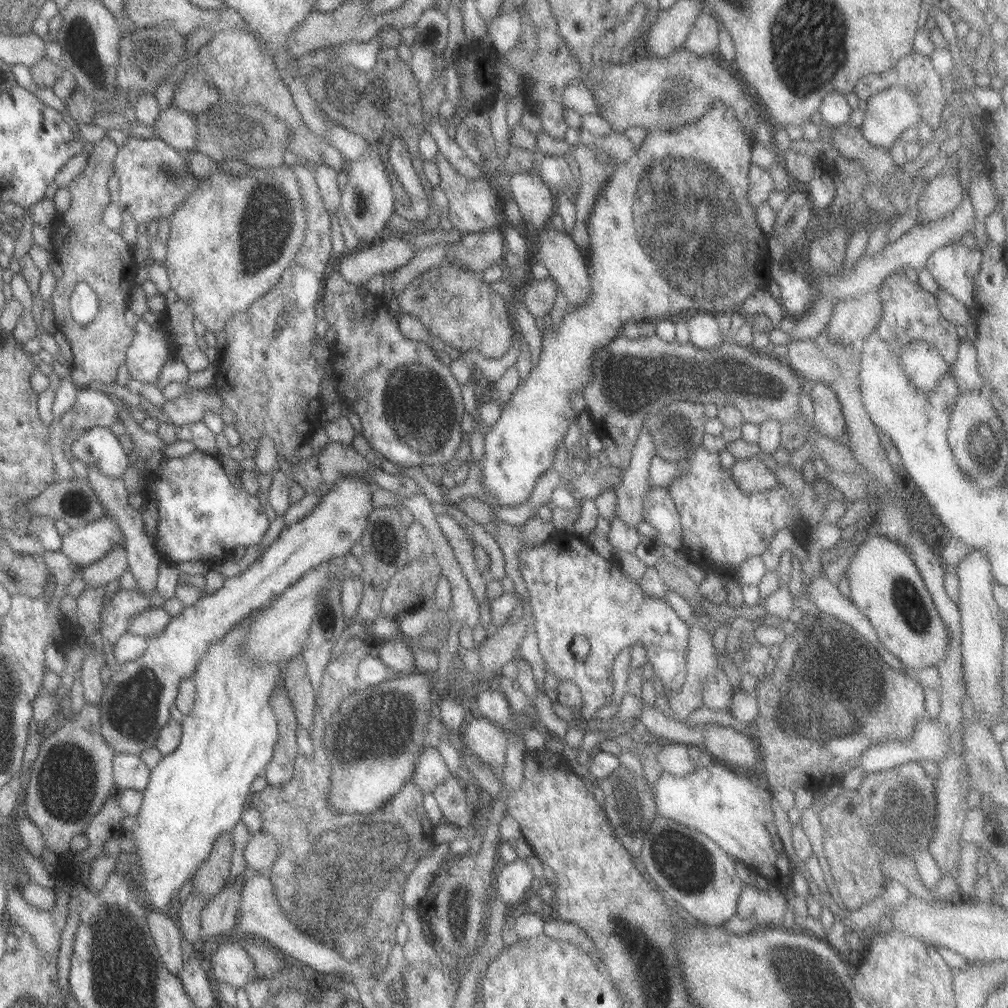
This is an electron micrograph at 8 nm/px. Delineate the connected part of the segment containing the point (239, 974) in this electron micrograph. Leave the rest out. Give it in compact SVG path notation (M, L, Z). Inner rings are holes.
M221 944L217 946L211 957L211 965L215 980L225 982L231 988L244 988L249 980L256 976L256 970L247 952L236 944Z

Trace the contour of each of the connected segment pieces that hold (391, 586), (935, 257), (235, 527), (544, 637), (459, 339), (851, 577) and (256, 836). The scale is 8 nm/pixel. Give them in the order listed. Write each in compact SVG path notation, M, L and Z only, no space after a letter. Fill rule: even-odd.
M433 555L412 560L409 564L405 564L399 570L396 570L387 582L380 600L381 616L398 623L409 614L415 614L422 608L430 608L434 602L433 592L438 575L440 575L440 567Z
M959 240L937 247L924 264L935 281L935 289L961 302L970 312L974 306L974 276L980 268L982 253L976 247L965 247Z
M195 452L183 458L163 457L157 464L157 468L149 474L145 484L146 490L142 495L147 498L147 494L153 492L158 506L157 528L153 538L156 551L159 554L165 554L175 563L202 561L209 565L214 560L223 558L223 554L229 550L240 552L246 547L257 546L270 524L257 497L249 495L241 485L233 486L229 482L227 474L220 466L218 456Z
M567 536L567 544L551 544L551 542L543 542L539 546L533 546L529 550L523 550L521 554L517 555L518 571L521 575L522 582L525 582L525 588L527 588L529 597L529 606L531 607L531 614L533 617L533 630L535 630L535 636L537 639L538 652L541 654L541 660L543 662L544 670L547 670L549 674L557 681L557 684L561 681L567 681L577 688L581 697L579 718L584 720L589 720L594 717L596 711L602 706L605 706L607 702L611 700L611 675L610 668L617 653L625 647L632 647L635 644L641 644L645 650L645 656L647 662L652 666L653 674L657 678L657 687L665 694L674 693L679 691L681 686L683 686L683 680L686 676L686 652L688 649L688 626L685 621L681 621L668 603L663 600L663 598L649 598L642 593L642 590L638 587L636 581L629 578L625 578L621 568L617 567L615 562L608 562L607 559L597 556L590 550L590 541L575 540L571 536ZM576 636L582 636L587 643L588 649L587 654L577 660L571 656L569 652L569 645L572 640L575 640Z
M441 264L418 273L403 290L393 294L401 313L413 314L427 329L431 336L437 336L443 344L455 351L475 351L484 357L498 359L514 341L515 328L509 321L509 303L506 299L491 291L489 284L481 279L480 272L463 270L455 264Z
M879 535L868 536L849 556L843 572L849 588L848 599L867 618L878 642L891 656L915 673L944 658L947 629L903 546Z
M264 832L250 834L242 851L245 871L261 876L269 874L277 851L276 844L268 834Z

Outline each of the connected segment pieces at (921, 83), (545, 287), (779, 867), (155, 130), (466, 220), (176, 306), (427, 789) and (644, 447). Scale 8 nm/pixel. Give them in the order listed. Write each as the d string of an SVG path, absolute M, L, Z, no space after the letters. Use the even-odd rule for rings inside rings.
M911 51L911 53L901 58L889 71L881 72L875 76L862 76L854 86L854 93L859 100L866 100L874 92L890 85L902 85L911 94L914 94L915 104L918 106L918 115L922 122L930 126L932 130L941 125L941 112L943 112L944 100L941 94L940 76L931 67L929 57L923 57Z
M547 277L545 280L528 283L520 288L519 296L524 307L534 316L547 318L555 298L557 288L554 280Z
M716 761L707 766L698 767L686 776L673 776L668 772L661 771L659 778L652 783L652 796L654 796L654 807L656 816L666 818L695 830L699 834L714 842L732 860L737 860L761 877L770 888L774 888L783 894L790 888L791 874L793 870L789 866L789 859L785 855L778 834L775 830L772 809L769 807L771 794L768 789L763 789L754 783L754 777L743 774L734 769L724 766Z
M169 106L160 110L158 120L150 127L137 122L130 123L126 133L118 130L108 130L105 136L116 146L124 144L128 136L133 138L162 140L167 146L180 152L193 151L196 146L195 113L181 112L178 108Z
M437 153L433 162L438 168L439 188L447 197L448 211L446 216L451 222L453 229L461 234L483 232L502 225L502 205L490 183L489 177L472 178L467 180L464 176L457 174L447 162L447 159Z
M179 299L166 304L159 313L159 319L155 326L138 318L134 324L130 346L124 356L129 378L155 384L157 390L161 391L168 383L187 381L189 372L199 372L207 368L213 355L209 352L199 351L196 342L198 336L192 329L192 321L191 311ZM163 334L167 339L163 338Z
M423 748L414 762L410 780L415 783L421 795L432 794L431 789L441 784L450 775L436 748Z
M640 432L634 442L628 466L623 469L619 482L612 491L615 495L615 514L627 524L636 529L643 522L642 500L647 490L647 468L651 458L655 457L655 446L645 432Z

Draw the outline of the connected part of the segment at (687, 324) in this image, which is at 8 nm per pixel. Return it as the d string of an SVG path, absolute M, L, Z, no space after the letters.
M687 310L673 320L679 330L685 327L687 335L684 340L696 349L713 349L722 344L723 333L712 312Z

